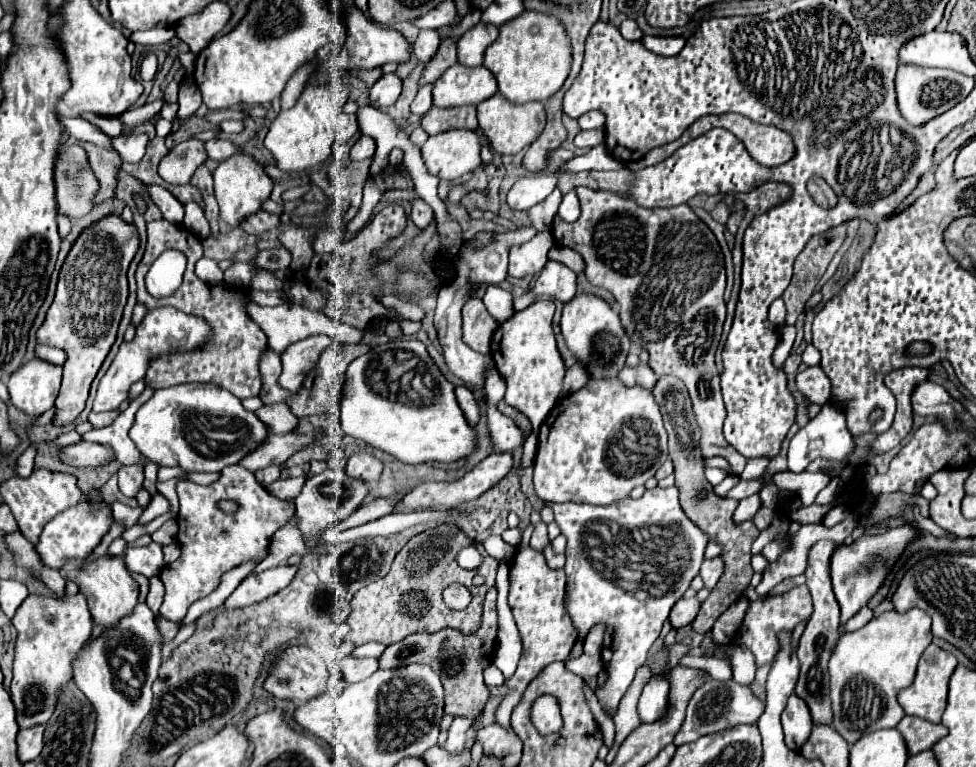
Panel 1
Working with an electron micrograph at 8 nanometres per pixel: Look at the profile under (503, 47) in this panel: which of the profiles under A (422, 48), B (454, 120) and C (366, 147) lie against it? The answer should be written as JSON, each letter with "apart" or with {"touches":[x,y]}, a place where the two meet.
{"A":"apart","B":"apart","C":"apart"}

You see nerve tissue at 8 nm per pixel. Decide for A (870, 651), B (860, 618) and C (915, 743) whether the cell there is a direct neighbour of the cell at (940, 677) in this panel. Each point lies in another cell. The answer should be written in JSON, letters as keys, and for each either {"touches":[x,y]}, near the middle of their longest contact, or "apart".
{"A":{"touches":[912,682]},"B":"apart","C":{"touches":[923,718]}}

